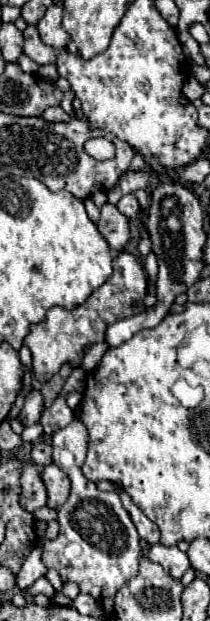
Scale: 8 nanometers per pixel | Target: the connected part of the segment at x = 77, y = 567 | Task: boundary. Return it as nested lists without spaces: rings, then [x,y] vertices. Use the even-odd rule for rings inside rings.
[[[73,419],[71,425],[59,429],[53,435],[53,463],[65,471],[71,479],[71,495],[65,501],[59,513],[59,535],[55,539],[43,539],[43,553],[41,561],[47,569],[55,569],[61,581],[77,583],[81,593],[91,597],[105,599],[113,597],[129,579],[133,579],[139,571],[139,533],[123,509],[121,499],[117,493],[103,493],[89,481],[81,467],[85,463],[87,453],[87,433],[85,425]]]

